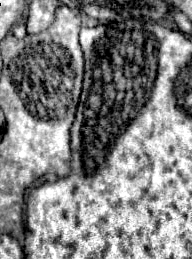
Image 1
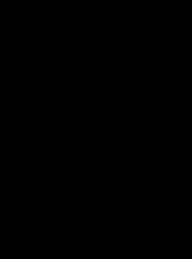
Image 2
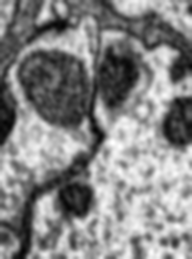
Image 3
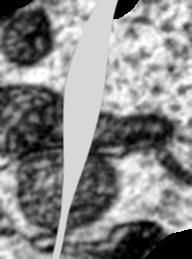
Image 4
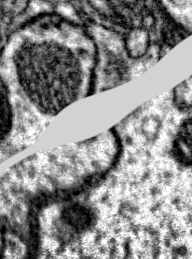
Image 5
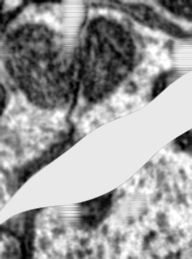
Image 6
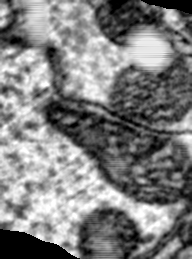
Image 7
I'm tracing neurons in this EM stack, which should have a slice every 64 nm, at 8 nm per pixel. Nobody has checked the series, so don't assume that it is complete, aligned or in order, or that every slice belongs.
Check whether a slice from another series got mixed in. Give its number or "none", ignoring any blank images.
none

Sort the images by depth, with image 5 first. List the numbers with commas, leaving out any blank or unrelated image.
5, 3, 6, 4, 7, 1

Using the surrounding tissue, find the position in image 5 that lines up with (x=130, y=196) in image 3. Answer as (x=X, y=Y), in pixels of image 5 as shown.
(x=140, y=208)

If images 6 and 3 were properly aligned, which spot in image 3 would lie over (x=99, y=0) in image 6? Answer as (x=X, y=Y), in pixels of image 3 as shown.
(x=111, y=21)

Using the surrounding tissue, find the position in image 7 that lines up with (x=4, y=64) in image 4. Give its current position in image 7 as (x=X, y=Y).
(x=136, y=221)

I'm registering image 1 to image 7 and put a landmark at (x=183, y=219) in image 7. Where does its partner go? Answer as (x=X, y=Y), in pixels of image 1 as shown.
(x=166, y=26)

